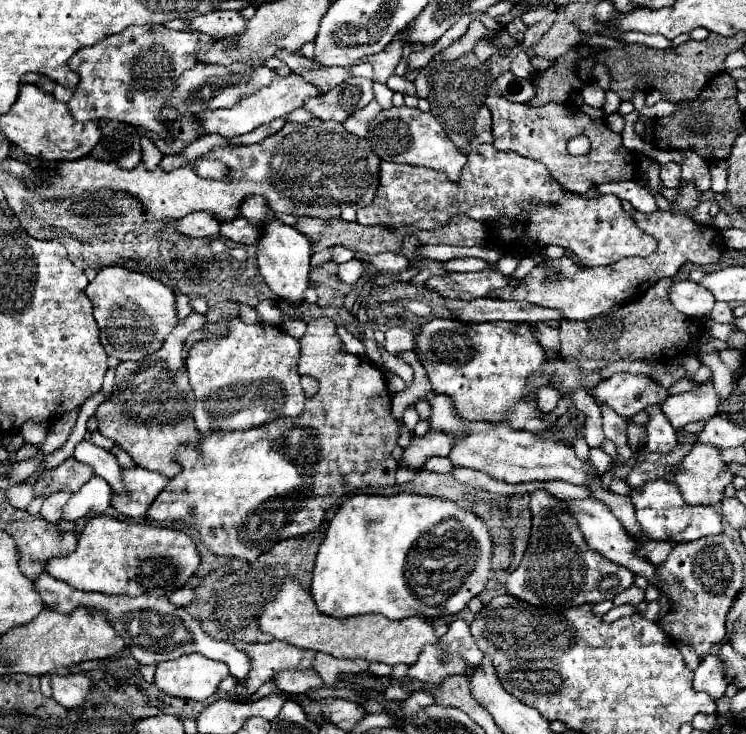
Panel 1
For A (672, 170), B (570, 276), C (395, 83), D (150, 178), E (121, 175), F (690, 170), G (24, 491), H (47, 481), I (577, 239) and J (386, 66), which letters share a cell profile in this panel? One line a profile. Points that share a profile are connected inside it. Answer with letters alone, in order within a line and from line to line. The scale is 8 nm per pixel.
A
B
C
D E
F
G
H
I
J

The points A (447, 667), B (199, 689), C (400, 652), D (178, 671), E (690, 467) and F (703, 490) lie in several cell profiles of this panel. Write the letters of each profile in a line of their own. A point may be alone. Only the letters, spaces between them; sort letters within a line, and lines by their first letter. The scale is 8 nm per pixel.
A
B D
C
E F

